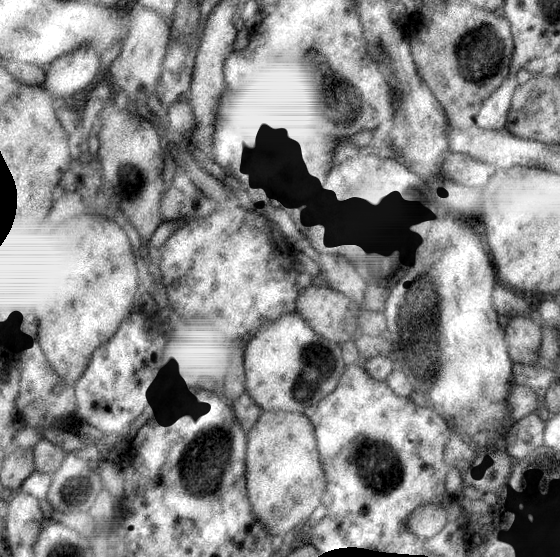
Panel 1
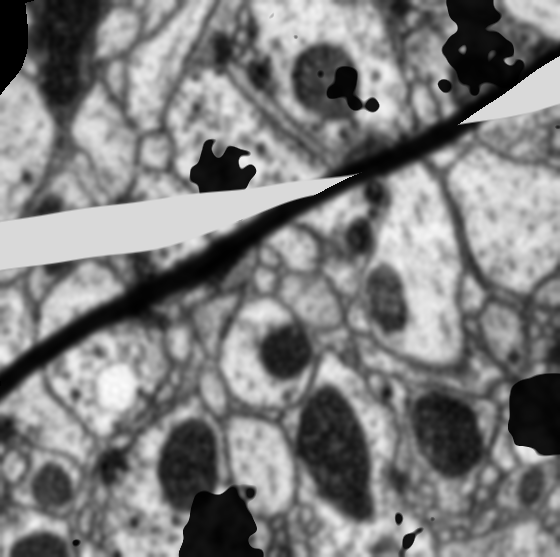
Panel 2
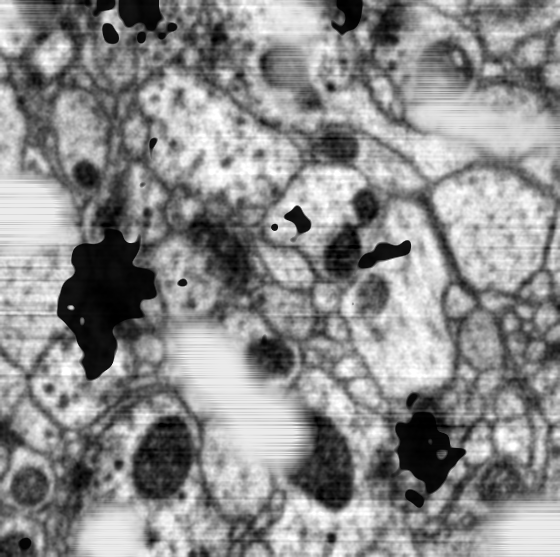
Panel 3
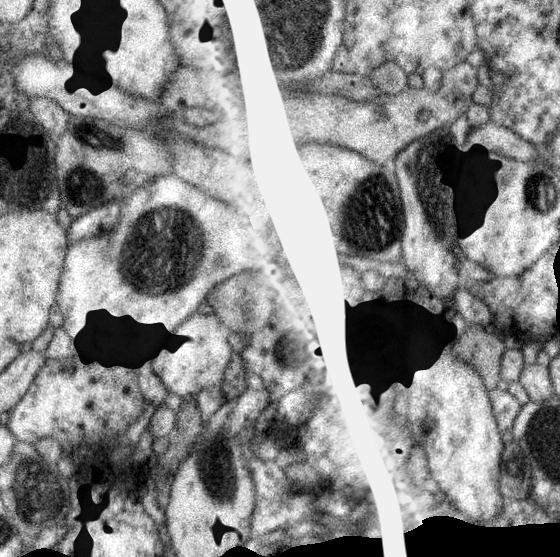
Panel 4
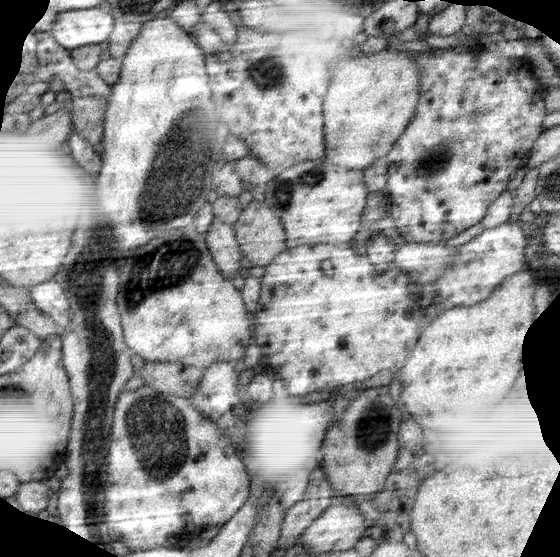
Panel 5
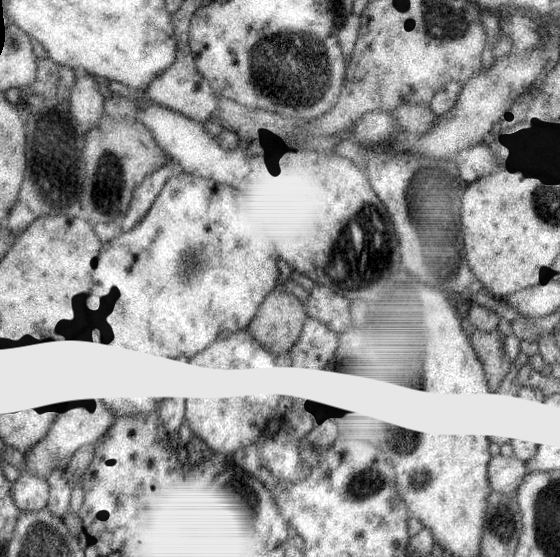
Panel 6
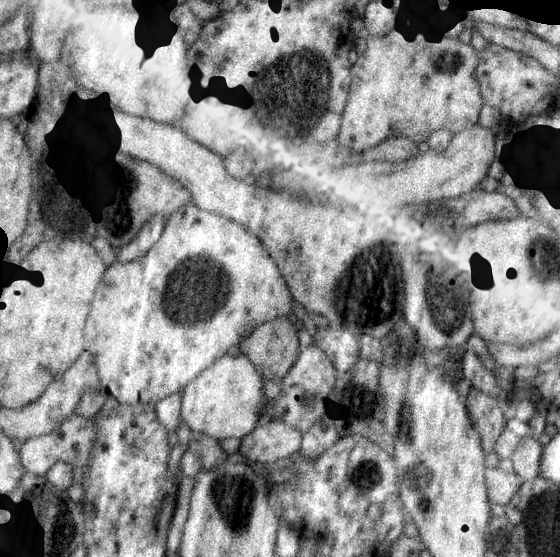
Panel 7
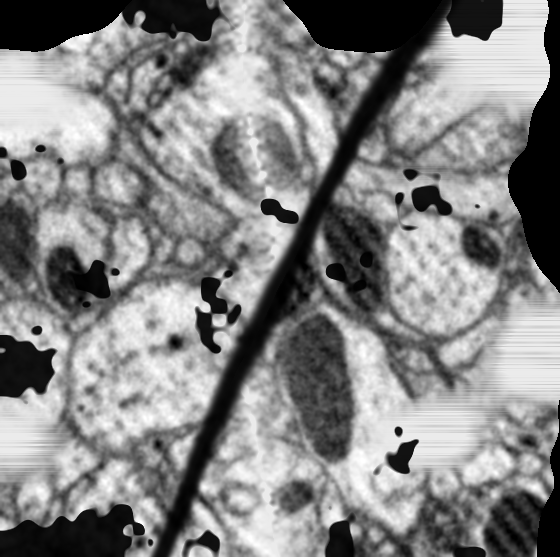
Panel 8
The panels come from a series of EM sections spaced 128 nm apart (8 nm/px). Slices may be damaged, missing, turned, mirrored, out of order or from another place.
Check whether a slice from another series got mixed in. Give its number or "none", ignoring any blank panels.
none

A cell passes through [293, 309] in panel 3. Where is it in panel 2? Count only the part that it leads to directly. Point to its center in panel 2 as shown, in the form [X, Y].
[312, 300]

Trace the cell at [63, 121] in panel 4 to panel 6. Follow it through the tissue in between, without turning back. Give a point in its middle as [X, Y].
[87, 106]

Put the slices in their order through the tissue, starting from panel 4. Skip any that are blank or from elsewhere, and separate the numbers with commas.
4, 7, 6, 8, 5, 1, 3, 2

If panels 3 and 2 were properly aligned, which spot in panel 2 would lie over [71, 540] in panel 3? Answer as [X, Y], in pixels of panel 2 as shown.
[99, 549]

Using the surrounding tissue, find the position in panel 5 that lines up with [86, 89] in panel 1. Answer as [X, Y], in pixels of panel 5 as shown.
[374, 547]

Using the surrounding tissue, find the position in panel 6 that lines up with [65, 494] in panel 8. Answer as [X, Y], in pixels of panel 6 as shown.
[86, 450]

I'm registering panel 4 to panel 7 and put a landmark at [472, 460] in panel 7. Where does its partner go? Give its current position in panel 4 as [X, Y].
[472, 379]

